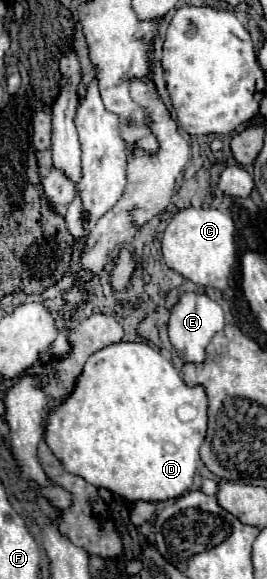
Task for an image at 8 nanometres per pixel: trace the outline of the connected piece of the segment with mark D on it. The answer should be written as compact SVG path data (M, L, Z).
M118 342L118 344L110 344L98 352L94 352L78 382L76 382L76 388L74 392L70 394L70 398L60 404L56 410L50 412L48 416L48 426L46 426L46 444L50 446L50 450L54 452L54 456L62 462L64 470L70 472L70 474L78 474L82 476L88 484L96 486L96 488L106 488L130 502L138 502L138 500L146 500L146 502L160 502L160 500L172 500L172 498L178 498L182 496L184 492L188 492L192 488L192 478L194 474L198 472L198 466L200 466L200 446L204 444L204 438L206 438L206 426L208 426L208 398L206 398L206 392L200 384L196 386L188 386L178 370L172 366L170 360L166 360L160 349L155 346L148 346L144 342Z

